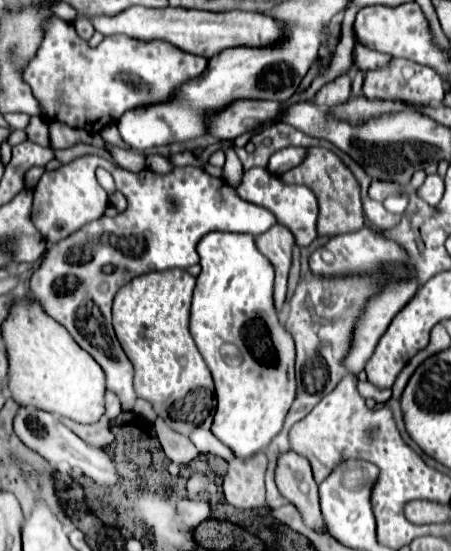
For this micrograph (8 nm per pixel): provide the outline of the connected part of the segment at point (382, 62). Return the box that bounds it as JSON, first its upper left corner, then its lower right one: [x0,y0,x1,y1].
[349,38,391,76]

